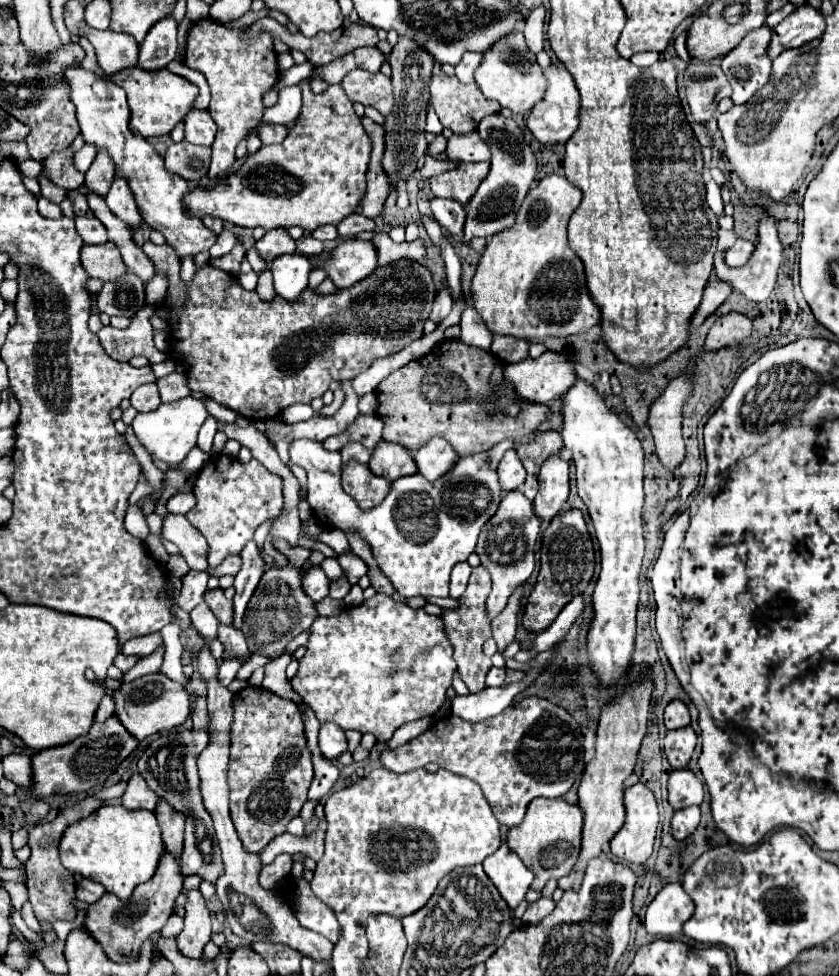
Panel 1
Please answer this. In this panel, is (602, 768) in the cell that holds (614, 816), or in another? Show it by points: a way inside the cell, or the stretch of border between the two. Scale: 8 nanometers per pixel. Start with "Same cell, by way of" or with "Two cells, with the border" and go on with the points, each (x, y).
Same cell, by way of (606, 793)

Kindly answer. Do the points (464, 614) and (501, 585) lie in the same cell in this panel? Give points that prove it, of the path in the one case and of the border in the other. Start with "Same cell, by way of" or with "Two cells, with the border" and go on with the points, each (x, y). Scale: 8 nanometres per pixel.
Two cells, with the border (481, 565), (486, 568), (491, 576), (491, 592), (486, 598), (485, 603), (486, 616), (491, 621)

